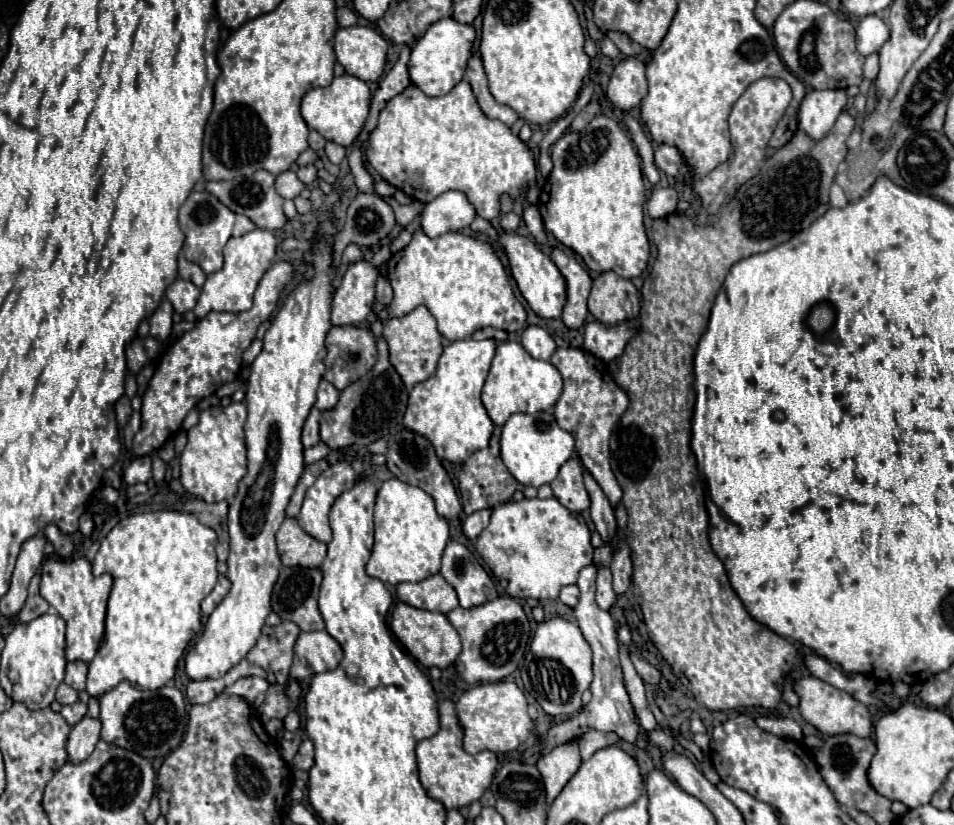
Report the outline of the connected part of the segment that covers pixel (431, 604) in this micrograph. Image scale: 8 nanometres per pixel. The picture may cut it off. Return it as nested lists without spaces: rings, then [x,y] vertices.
[[[434,574],[416,584],[410,582],[398,584],[396,594],[404,604],[430,612],[448,614],[450,610],[458,608],[458,598],[454,588],[440,574]]]

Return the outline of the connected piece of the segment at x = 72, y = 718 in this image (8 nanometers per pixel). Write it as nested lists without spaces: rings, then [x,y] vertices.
[[[84,694],[76,704],[62,706],[62,710],[60,710],[60,714],[64,716],[64,720],[66,720],[70,726],[78,724],[78,722],[86,716],[86,712],[88,712],[88,696],[86,696],[86,694]]]

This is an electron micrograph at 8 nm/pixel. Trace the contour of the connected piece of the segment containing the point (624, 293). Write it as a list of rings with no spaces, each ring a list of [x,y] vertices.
[[[602,272],[588,296],[588,310],[602,324],[618,324],[622,320],[637,318],[640,311],[640,296],[631,280],[616,272]]]

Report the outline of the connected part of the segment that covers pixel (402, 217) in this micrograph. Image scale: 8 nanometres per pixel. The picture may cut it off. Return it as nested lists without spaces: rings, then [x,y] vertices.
[[[384,198],[384,200],[388,200],[390,204],[392,204],[392,208],[394,208],[396,222],[398,222],[398,226],[402,226],[402,228],[406,227],[406,224],[410,224],[420,212],[422,212],[422,202],[412,202],[410,206],[400,206],[394,198]]]

